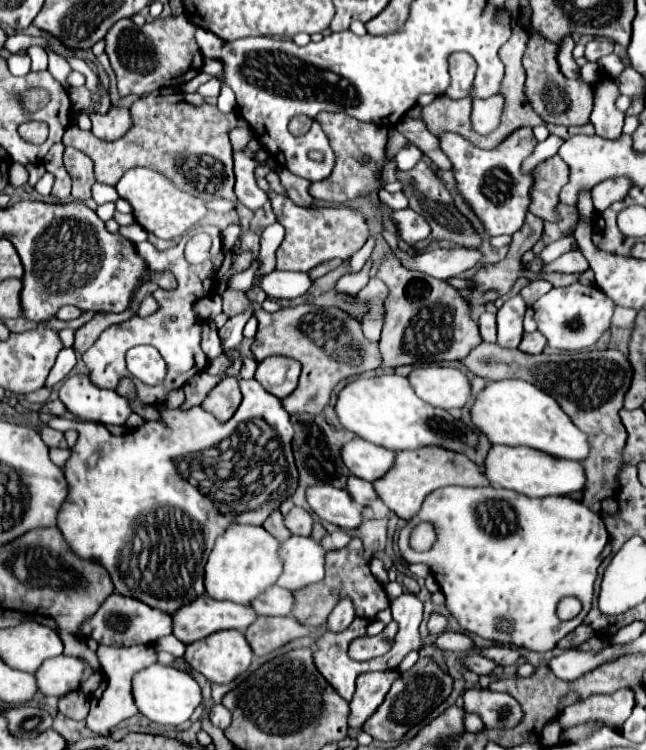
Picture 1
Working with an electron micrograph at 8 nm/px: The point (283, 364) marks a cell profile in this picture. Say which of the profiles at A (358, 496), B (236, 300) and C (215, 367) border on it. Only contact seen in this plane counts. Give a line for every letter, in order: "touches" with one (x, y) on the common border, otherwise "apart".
A: apart
B: apart
C: apart

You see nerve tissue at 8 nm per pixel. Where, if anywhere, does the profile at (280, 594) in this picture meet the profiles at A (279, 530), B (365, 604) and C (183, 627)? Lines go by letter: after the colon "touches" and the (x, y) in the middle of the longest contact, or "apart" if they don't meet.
A: apart
B: touches (294, 603)
C: touches (255, 610)

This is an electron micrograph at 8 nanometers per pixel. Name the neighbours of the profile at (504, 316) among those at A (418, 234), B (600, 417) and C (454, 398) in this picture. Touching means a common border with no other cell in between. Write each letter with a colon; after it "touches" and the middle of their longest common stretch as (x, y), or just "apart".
A: apart
B: touches (505, 347)
C: apart

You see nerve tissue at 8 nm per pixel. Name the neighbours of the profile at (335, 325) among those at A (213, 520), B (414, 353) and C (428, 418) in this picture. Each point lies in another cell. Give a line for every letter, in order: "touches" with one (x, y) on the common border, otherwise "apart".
A: touches (284, 407)
B: touches (380, 355)
C: touches (353, 378)

